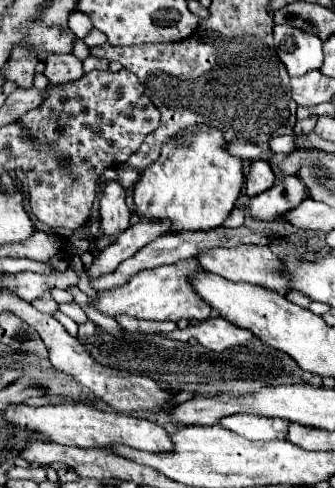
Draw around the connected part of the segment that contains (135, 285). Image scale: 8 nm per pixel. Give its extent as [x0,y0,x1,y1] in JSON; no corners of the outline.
[90,259,210,321]

